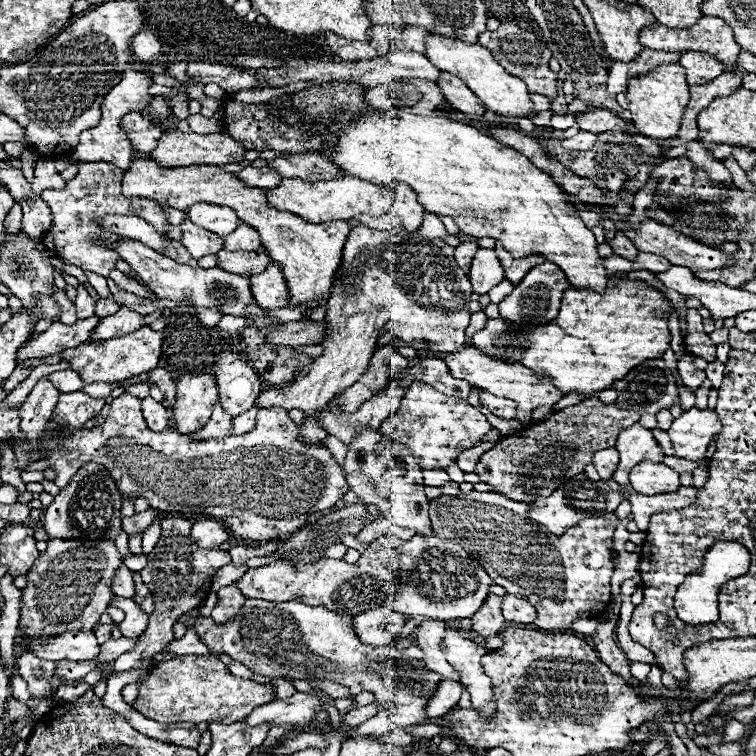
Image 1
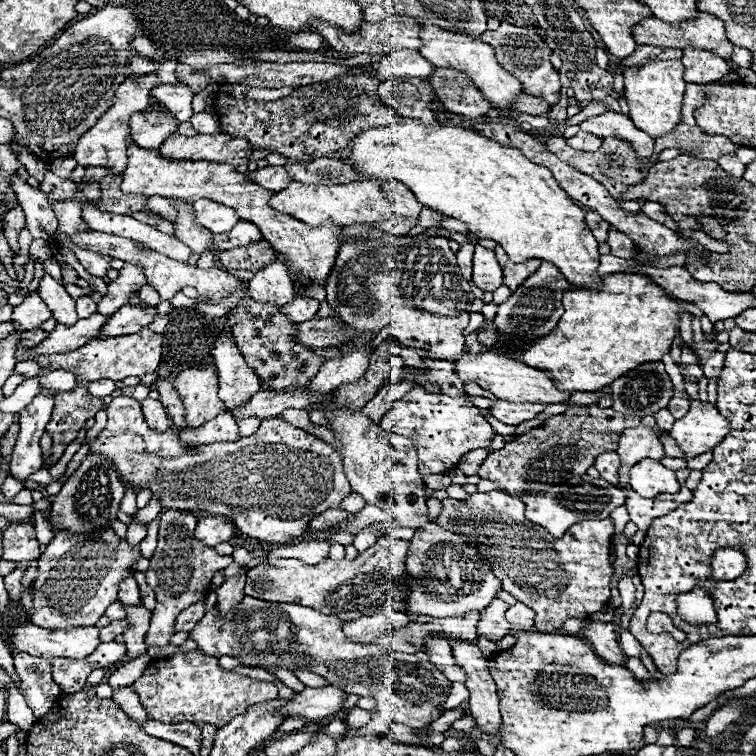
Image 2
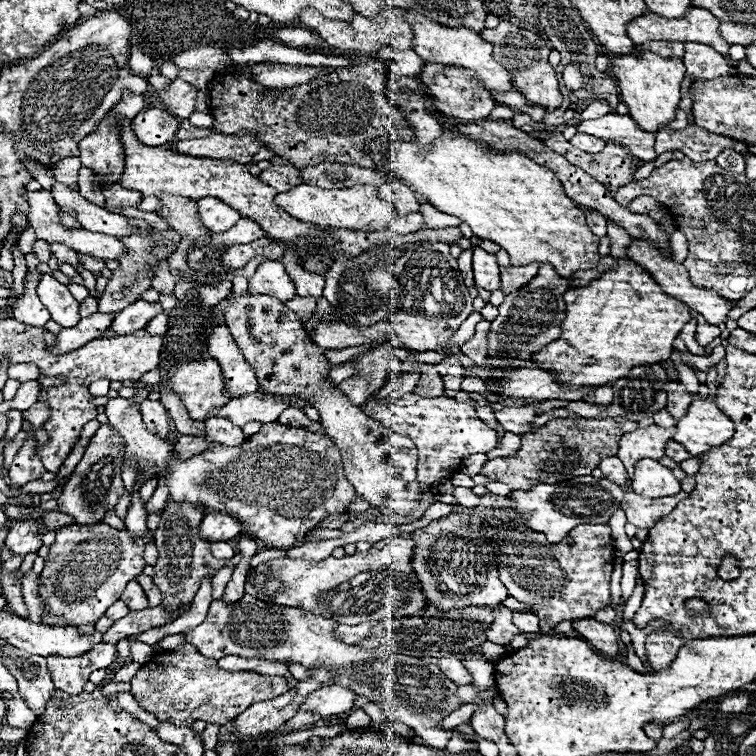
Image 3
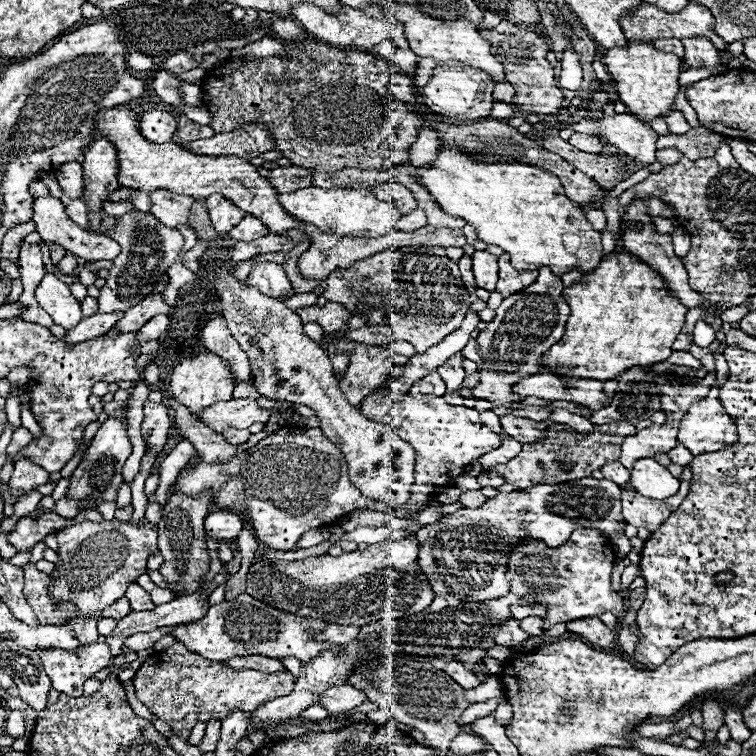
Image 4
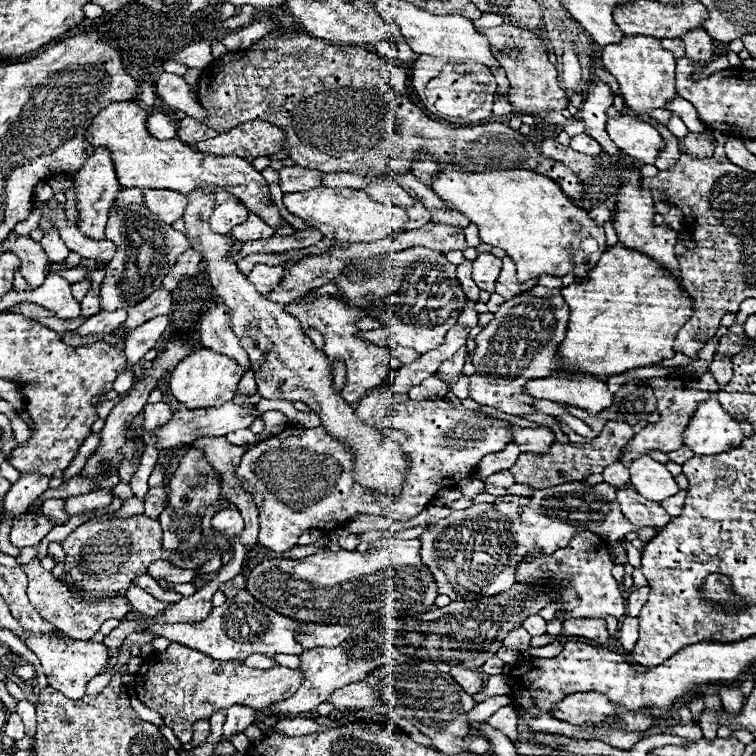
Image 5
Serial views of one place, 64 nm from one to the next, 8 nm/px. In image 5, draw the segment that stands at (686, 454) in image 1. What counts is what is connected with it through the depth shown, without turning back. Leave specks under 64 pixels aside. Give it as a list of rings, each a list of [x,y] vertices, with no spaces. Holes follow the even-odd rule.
[[[706,400],[694,412],[690,426],[684,432],[686,446],[696,454],[720,454],[742,444],[752,436],[752,424],[748,420],[736,420],[730,416],[718,400]]]

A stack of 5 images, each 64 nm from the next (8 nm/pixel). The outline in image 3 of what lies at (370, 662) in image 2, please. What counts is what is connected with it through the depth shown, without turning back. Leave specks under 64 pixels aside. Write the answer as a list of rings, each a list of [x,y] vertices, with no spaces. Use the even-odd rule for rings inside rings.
[[[244,594],[234,604],[224,604],[214,600],[206,614],[206,620],[182,632],[188,644],[192,644],[202,656],[220,660],[224,656],[244,656],[244,658],[266,658],[274,662],[300,662],[306,668],[310,664],[328,664],[336,670],[334,682],[348,686],[350,690],[366,696],[370,702],[378,704],[386,712],[386,724],[400,720],[436,750],[444,750],[454,730],[442,730],[440,722],[458,710],[464,702],[458,698],[458,684],[442,674],[442,670],[428,662],[428,658],[412,658],[404,654],[392,654],[386,650],[362,650],[348,646],[330,636],[336,620],[322,616],[312,616],[300,608],[282,608],[276,604],[266,604]],[[428,736],[436,736],[428,740]]]

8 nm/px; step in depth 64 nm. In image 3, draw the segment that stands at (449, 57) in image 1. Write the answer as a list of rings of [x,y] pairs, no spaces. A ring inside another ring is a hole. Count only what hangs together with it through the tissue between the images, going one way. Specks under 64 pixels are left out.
[[[404,10],[402,16],[406,18],[406,22],[410,24],[412,32],[414,32],[414,52],[418,52],[418,56],[422,56],[428,62],[436,62],[436,64],[448,64],[448,66],[460,66],[460,68],[468,68],[478,72],[480,80],[486,84],[486,88],[494,94],[494,92],[506,92],[512,90],[512,80],[510,74],[504,70],[504,66],[500,62],[496,62],[492,58],[492,44],[488,44],[486,40],[480,38],[478,32],[472,32],[470,28],[450,28],[450,26],[442,26],[414,10]]]

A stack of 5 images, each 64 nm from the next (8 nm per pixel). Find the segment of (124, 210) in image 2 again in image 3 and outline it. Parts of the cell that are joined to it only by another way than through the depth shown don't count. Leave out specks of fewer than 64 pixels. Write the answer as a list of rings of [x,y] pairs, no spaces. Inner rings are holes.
[[[110,184],[104,186],[104,196],[106,196],[106,208],[116,210],[124,206],[136,206],[140,202],[140,194],[134,190],[124,190],[120,184]]]

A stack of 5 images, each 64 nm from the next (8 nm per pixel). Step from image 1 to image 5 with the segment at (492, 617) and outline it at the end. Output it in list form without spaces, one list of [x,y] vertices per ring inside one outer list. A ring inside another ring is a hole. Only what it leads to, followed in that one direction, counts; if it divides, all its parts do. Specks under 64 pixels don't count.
[[[516,628],[506,636],[506,640],[502,640],[502,644],[504,644],[504,648],[524,652],[530,648],[530,640],[532,640],[532,636],[524,628]]]

